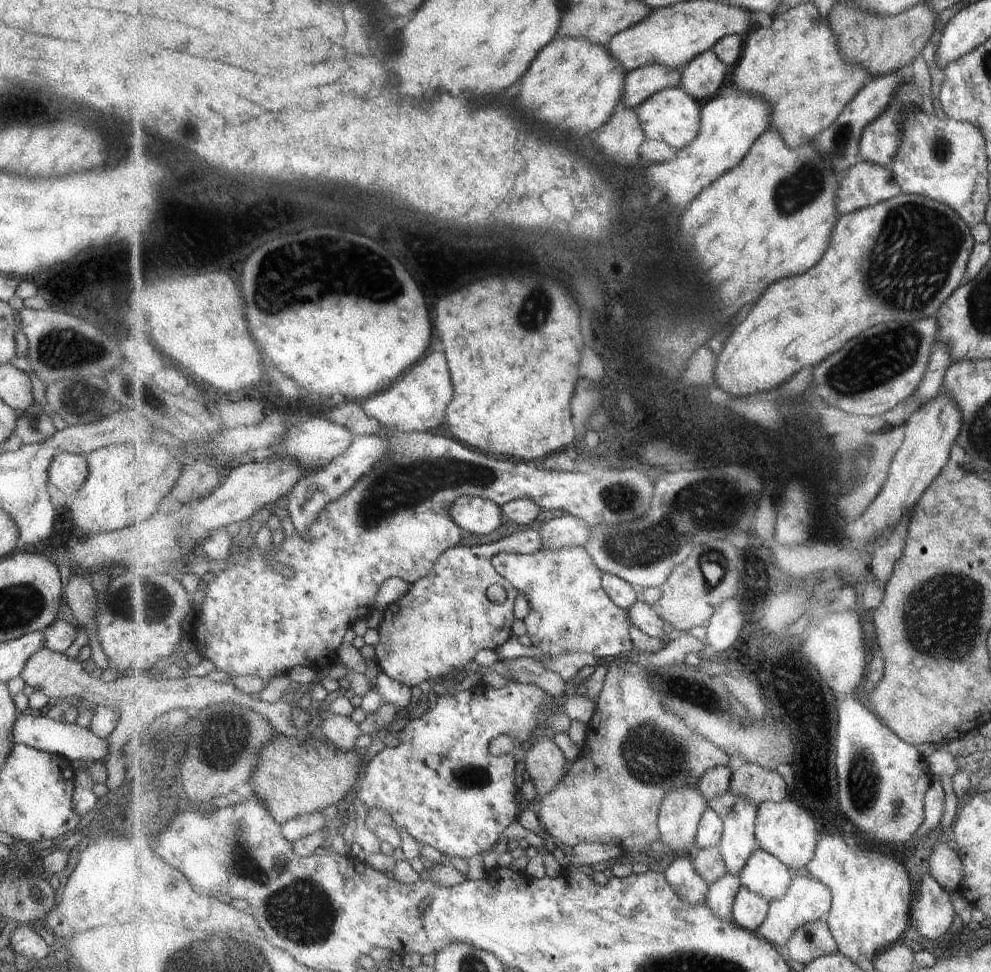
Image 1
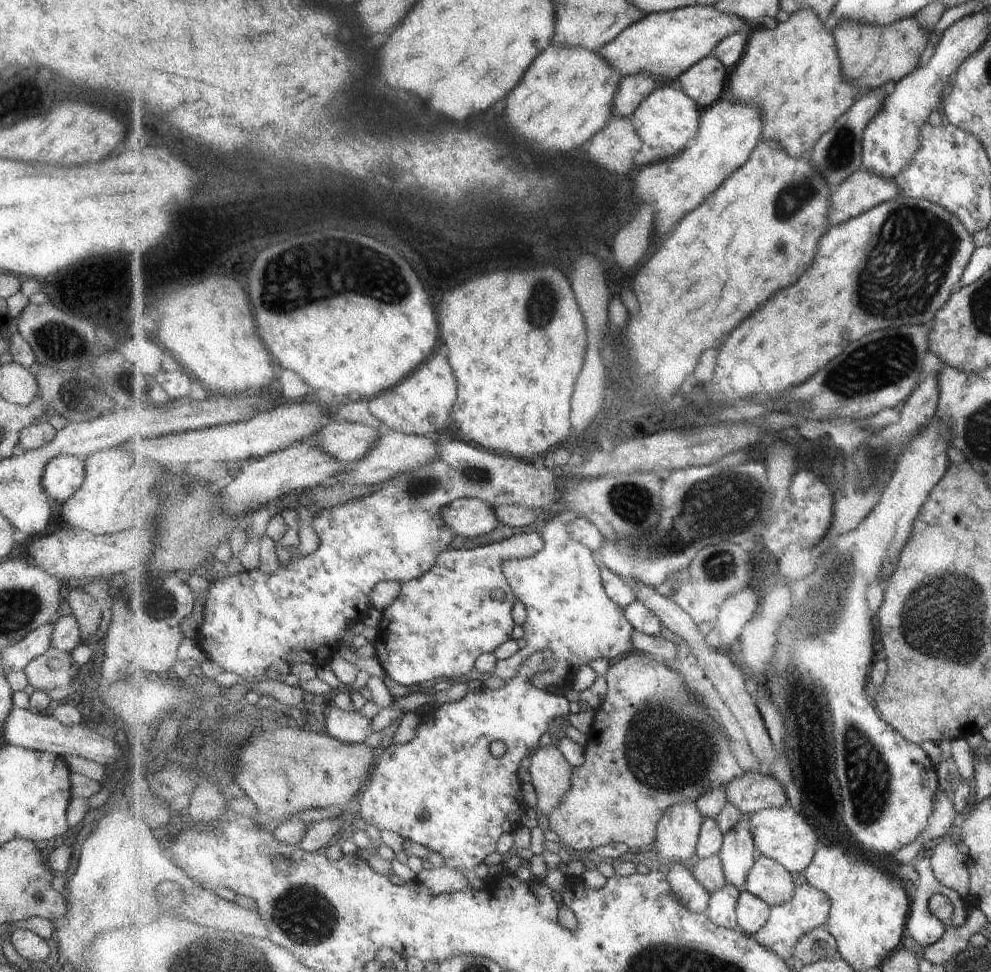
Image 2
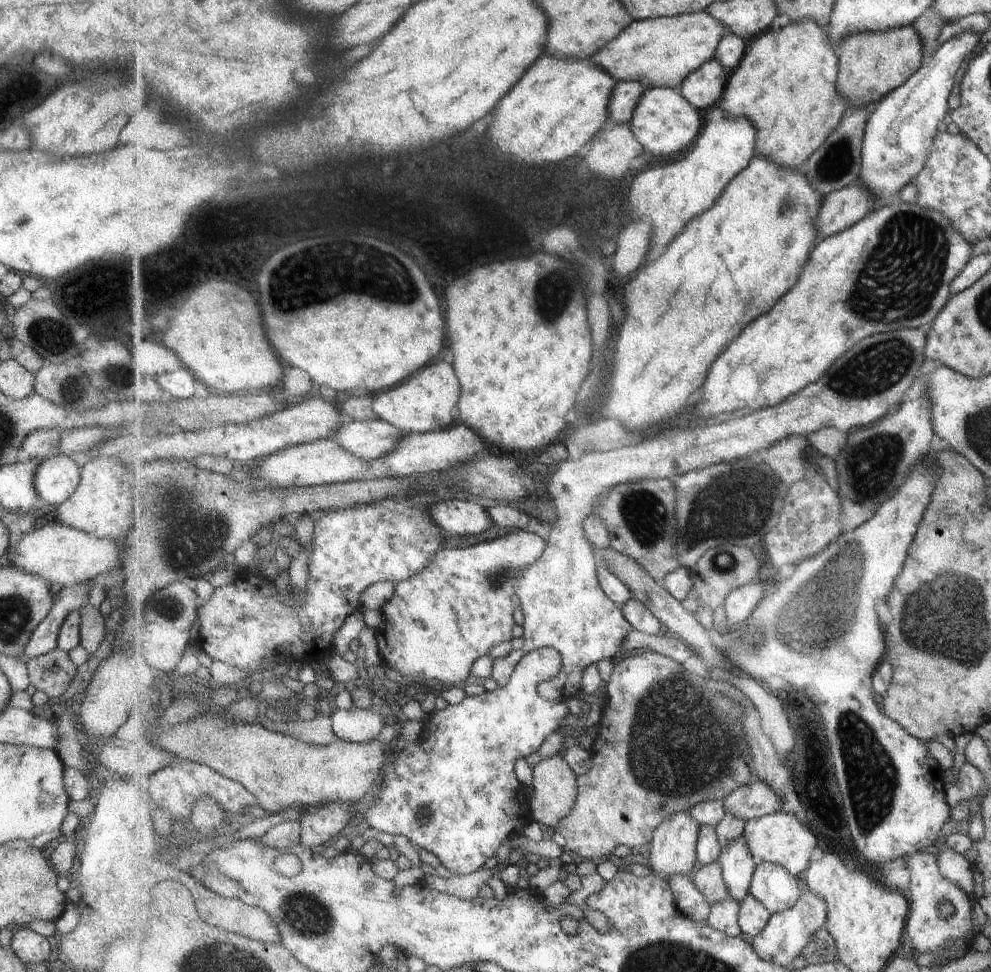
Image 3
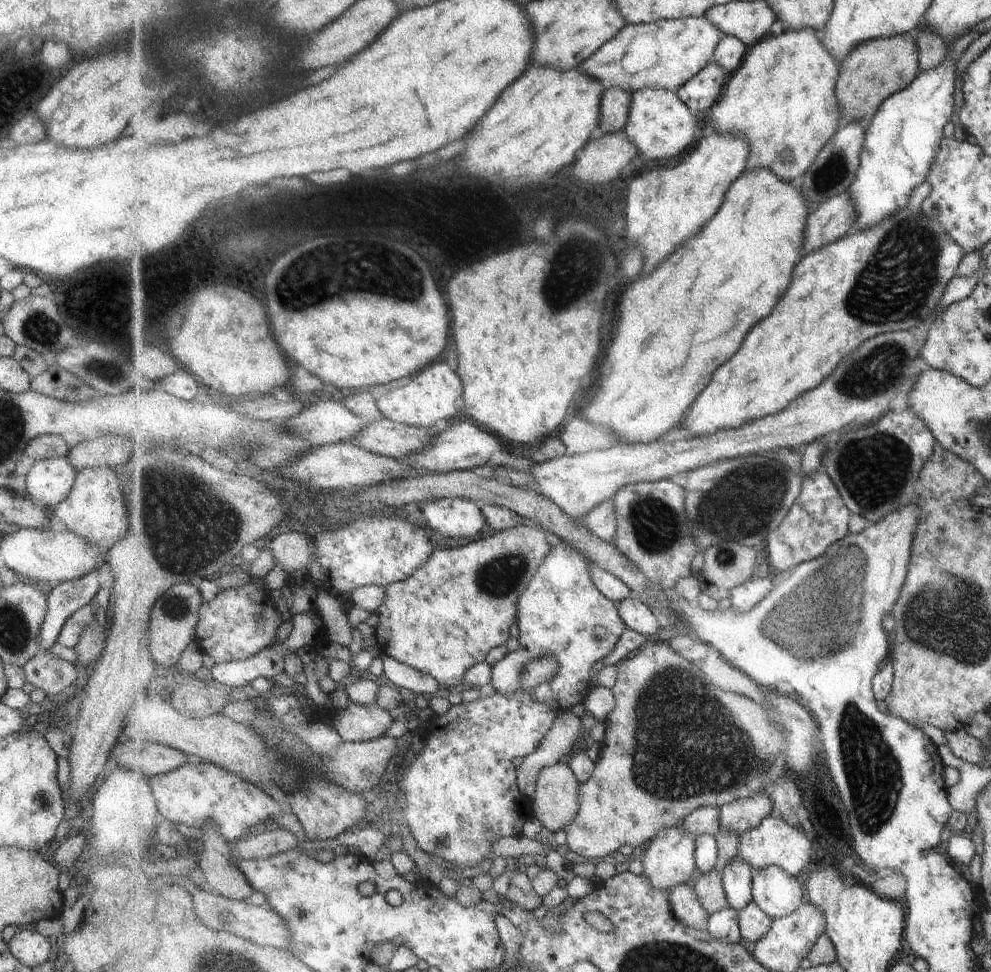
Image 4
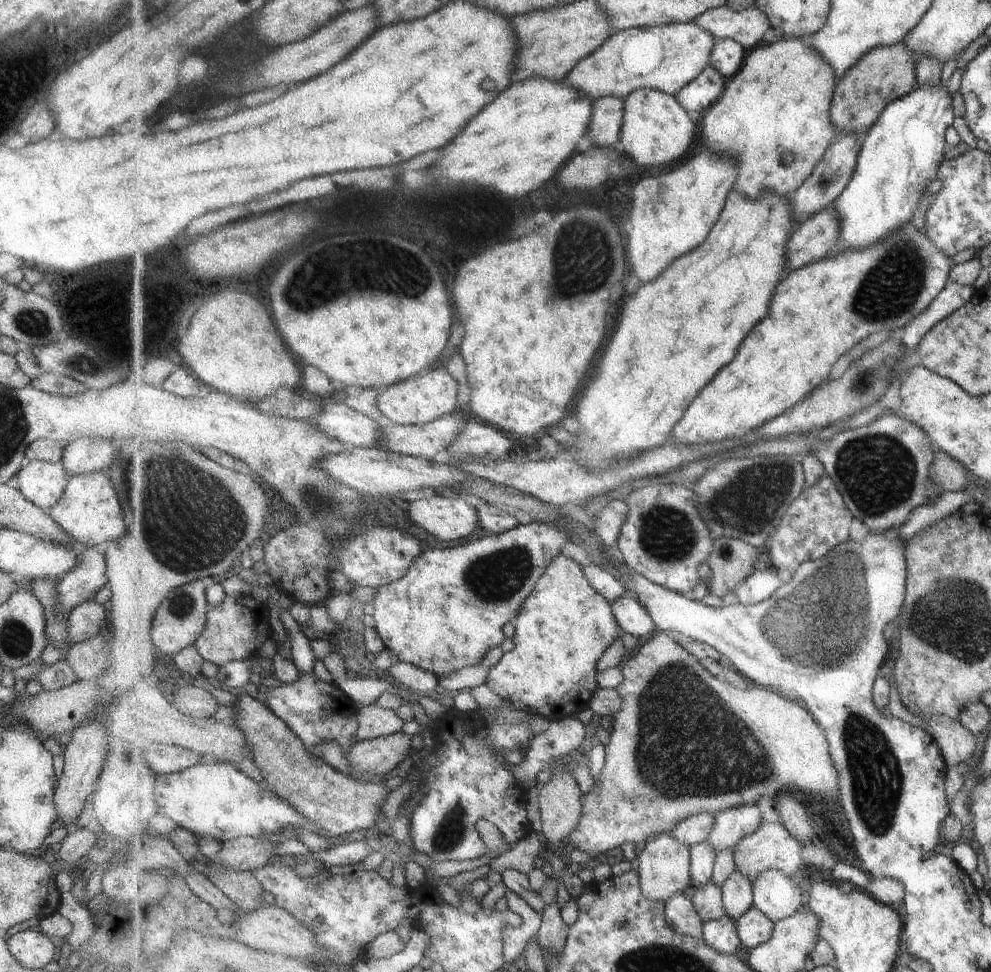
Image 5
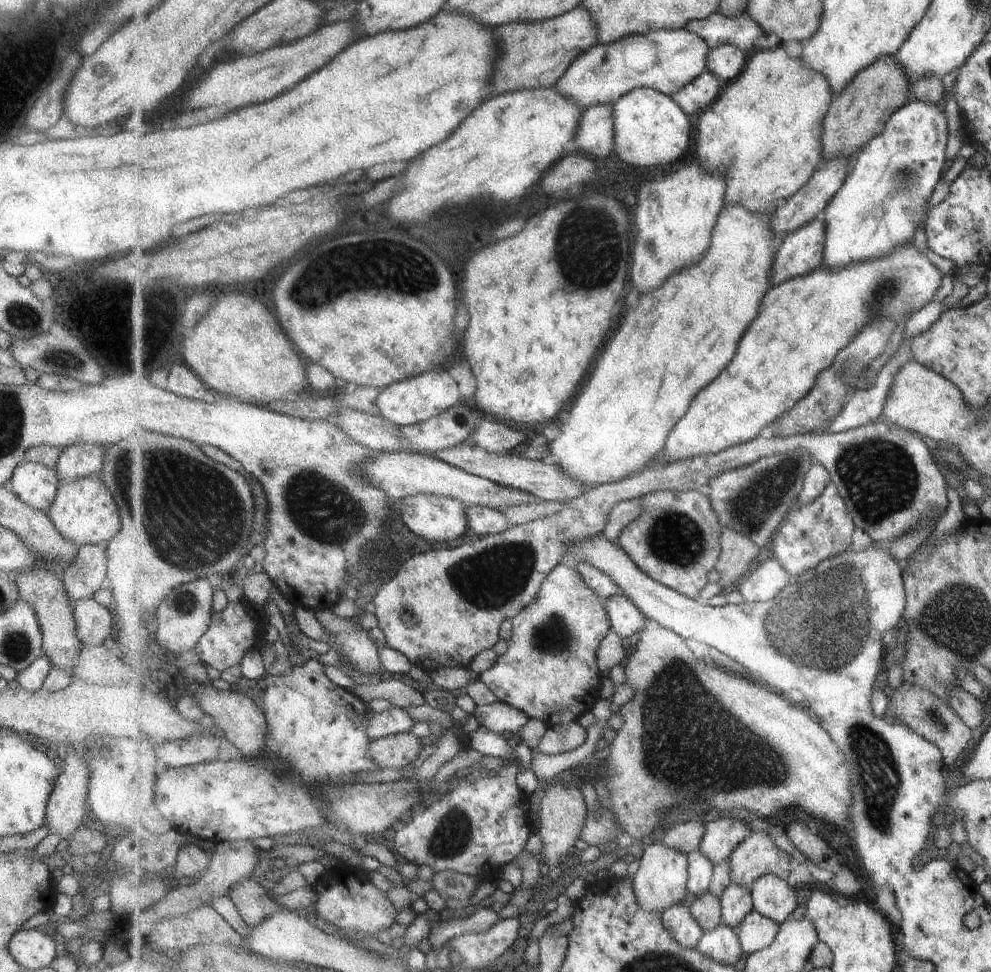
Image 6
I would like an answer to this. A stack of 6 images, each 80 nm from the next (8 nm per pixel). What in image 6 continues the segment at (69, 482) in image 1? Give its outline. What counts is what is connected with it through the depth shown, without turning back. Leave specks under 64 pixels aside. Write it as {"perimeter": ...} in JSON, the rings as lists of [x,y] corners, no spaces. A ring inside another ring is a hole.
{"perimeter":[[[32,462],[17,465],[8,481],[9,490],[23,504],[44,512],[52,503],[59,486],[54,469]]]}

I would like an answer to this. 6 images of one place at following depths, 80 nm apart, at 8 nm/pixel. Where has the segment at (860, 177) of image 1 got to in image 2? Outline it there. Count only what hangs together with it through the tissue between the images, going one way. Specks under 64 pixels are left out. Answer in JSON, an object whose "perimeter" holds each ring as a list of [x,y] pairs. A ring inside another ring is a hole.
{"perimeter":[[[861,169],[833,189],[830,196],[829,229],[899,196],[899,186],[893,179]]]}

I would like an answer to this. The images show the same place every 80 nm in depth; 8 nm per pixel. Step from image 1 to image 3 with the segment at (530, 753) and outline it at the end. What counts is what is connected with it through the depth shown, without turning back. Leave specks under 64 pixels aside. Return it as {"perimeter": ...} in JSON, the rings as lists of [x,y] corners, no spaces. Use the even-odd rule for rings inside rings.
{"perimeter":[[[563,755],[545,759],[533,769],[533,799],[530,801],[531,816],[549,828],[557,830],[559,823],[574,810],[578,800],[578,776]]]}

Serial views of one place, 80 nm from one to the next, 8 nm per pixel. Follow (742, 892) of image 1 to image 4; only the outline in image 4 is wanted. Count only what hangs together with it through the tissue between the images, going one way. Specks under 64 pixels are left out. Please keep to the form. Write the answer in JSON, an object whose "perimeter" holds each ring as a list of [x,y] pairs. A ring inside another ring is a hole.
{"perimeter":[[[755,902],[738,912],[738,923],[744,943],[752,947],[771,930],[774,920]]]}

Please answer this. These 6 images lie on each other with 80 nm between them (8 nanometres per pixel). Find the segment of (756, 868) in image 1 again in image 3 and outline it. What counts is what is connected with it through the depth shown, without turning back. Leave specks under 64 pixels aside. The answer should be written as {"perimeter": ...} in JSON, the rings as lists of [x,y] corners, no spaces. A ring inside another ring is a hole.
{"perimeter":[[[758,862],[750,894],[760,900],[772,914],[792,909],[802,895],[797,878],[780,864]]]}

